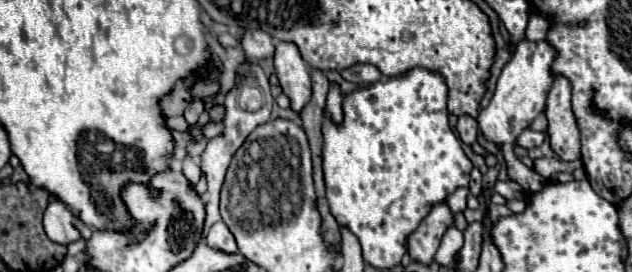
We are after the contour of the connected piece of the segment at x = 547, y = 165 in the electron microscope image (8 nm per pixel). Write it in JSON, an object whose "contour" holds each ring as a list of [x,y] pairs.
{"contour":[[[542,158],[533,161],[534,170],[546,180],[559,172],[573,173],[582,167],[581,159],[575,161],[563,161],[557,158]]]}

